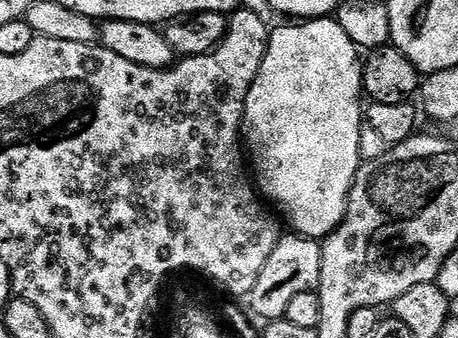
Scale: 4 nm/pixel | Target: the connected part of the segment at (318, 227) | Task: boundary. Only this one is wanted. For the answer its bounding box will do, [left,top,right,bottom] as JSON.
[242,18,362,241]

